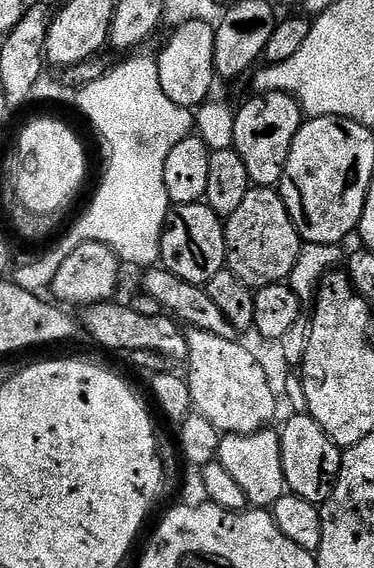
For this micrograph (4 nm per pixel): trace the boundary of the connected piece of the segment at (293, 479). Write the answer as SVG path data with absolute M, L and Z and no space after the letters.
M307 412L294 415L284 427L279 427L278 433L282 448L282 472L287 489L308 502L327 502L340 471L341 447L332 443L327 432Z

